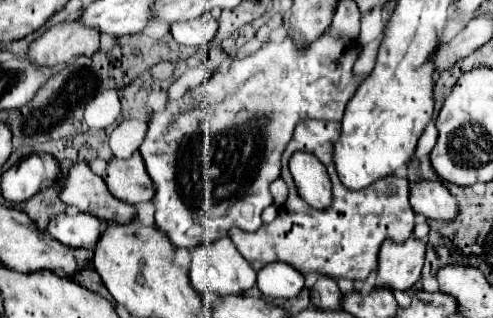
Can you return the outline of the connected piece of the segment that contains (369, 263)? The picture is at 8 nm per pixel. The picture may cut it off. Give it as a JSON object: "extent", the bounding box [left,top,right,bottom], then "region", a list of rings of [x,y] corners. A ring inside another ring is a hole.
{"extent":[229,121,415,279],"region":[[[301,121],[293,133],[291,143],[283,153],[283,173],[281,177],[289,185],[289,199],[279,207],[273,223],[261,225],[257,231],[247,233],[241,229],[231,229],[229,239],[235,243],[239,253],[251,263],[255,271],[269,263],[281,261],[295,267],[299,273],[321,273],[327,277],[347,277],[347,279],[367,279],[367,275],[377,269],[379,247],[385,239],[405,241],[413,235],[415,211],[409,205],[409,181],[405,177],[387,175],[367,189],[351,191],[347,189],[333,167],[331,151],[333,143],[339,139],[341,125],[333,121]],[[295,151],[309,151],[321,159],[327,167],[333,183],[333,201],[327,209],[315,209],[305,203],[293,183],[287,161]]]}

